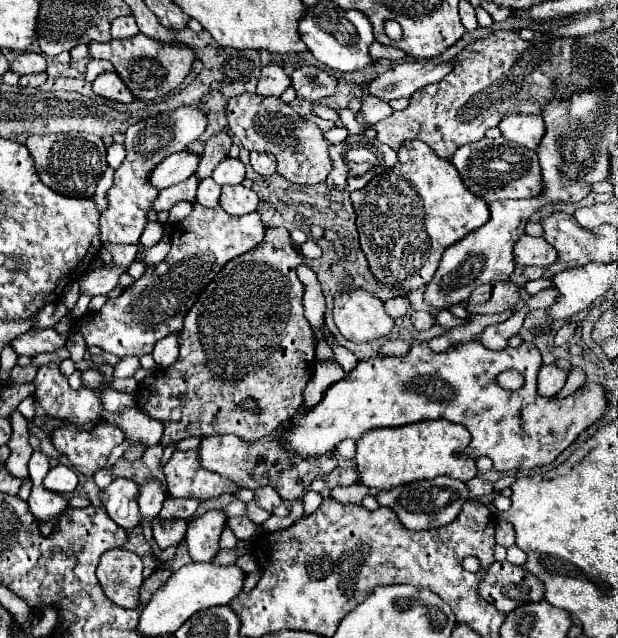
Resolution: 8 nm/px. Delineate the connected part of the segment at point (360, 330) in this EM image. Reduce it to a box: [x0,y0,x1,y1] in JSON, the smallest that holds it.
[334,288,394,342]

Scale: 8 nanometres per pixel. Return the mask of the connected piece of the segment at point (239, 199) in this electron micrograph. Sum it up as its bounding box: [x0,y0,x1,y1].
[220,184,258,216]

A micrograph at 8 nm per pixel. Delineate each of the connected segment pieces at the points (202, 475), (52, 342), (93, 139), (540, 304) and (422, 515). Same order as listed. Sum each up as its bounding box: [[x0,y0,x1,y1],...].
[[166,450,240,500],[10,328,66,356],[24,134,106,196],[526,288,558,310],[376,476,468,530]]

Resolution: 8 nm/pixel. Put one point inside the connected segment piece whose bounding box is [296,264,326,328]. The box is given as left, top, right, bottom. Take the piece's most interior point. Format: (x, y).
(314, 307)

